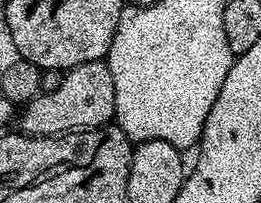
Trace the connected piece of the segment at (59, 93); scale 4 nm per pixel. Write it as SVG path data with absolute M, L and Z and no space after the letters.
M104 60L86 62L64 72L58 90L41 92L29 104L23 105L18 116L19 131L26 136L63 136L89 128L103 128L115 117L114 80Z

